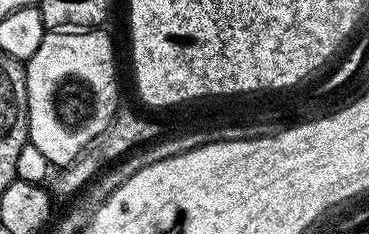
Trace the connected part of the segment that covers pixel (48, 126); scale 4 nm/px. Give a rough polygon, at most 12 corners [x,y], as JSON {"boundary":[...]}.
{"boundary":[[104,29],[45,34],[26,61],[28,138],[67,167],[112,124]]}

